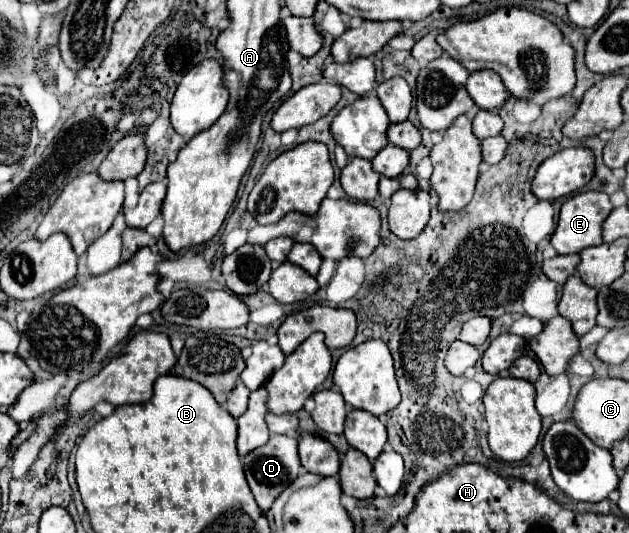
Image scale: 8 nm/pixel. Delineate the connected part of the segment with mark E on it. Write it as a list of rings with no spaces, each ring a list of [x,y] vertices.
[[[581,192],[569,198],[559,212],[559,222],[557,228],[551,236],[551,246],[557,250],[557,254],[577,254],[587,246],[597,246],[601,244],[601,224],[613,210],[609,196],[603,192]]]

